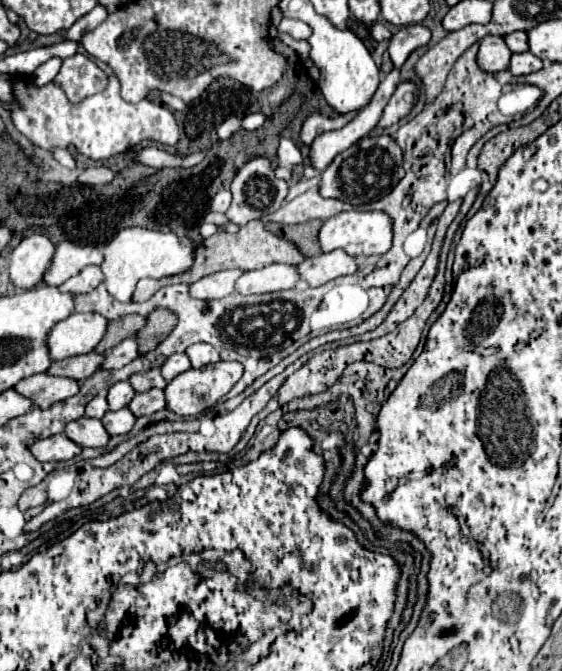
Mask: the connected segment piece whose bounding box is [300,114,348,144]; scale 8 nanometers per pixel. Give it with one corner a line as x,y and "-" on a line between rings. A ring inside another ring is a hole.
312,114
306,118
302,130
300,130
300,140
302,144
312,144
312,140
322,134
322,132
328,132
328,130
338,130
342,126
348,124
348,118
344,116
338,116
338,118
326,118
322,114

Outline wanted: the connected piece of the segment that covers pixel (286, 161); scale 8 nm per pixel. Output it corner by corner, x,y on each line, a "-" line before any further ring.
280,138
280,146
278,146
278,164
280,166
286,166
286,168
292,168
296,164
302,162
302,156
300,156
300,150
298,146
288,140
288,138

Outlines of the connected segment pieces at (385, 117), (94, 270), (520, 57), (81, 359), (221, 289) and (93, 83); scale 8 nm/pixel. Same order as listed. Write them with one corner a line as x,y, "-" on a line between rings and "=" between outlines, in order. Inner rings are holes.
400,82
396,92
392,94
390,102
386,104
384,108
384,114
382,114
382,120
380,120
380,128
386,128
386,126
392,126
396,124
400,118
404,118
412,106
416,104
416,84
412,82
=
88,266
84,268
78,276
70,278
68,282
64,282
60,286
60,292
68,292
68,294
86,294
92,292
100,282
104,280
104,274
98,266
=
520,52
520,54
512,54
510,58
510,72
514,76
524,76
524,74
532,74
536,70
542,68
542,60
538,56
534,56
532,52
=
96,352
64,358
64,360
52,362
52,366
48,368
48,374
72,378
72,380
86,380
100,368
100,360
104,360
104,356
96,354
=
222,270
216,274
210,274
194,284
190,284
190,296
198,300
214,300
224,298
234,292
234,282
242,276
240,270
=
76,54
64,60
54,82
64,88
72,102
80,102
106,88
106,74
96,66
92,58
86,54

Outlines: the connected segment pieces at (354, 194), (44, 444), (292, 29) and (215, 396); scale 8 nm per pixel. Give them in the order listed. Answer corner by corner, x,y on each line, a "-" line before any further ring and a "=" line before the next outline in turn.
388,134
364,136
354,146
340,152
332,160
332,164
322,172
320,194
322,198
336,198
342,202
350,202
352,206
362,206
384,198
388,192
392,192
394,180
398,184
402,176
404,176
402,150
396,144
396,140
=
56,434
56,436
36,440
32,444
30,452
40,462
64,462
64,460
72,460
74,456
78,456
82,452
82,448
78,444
74,444
68,436
=
282,18
282,22
278,24
278,30
280,32
286,32
286,34
290,34
292,38
308,38
310,34
312,34
312,28
306,24
306,22
302,22
302,20
292,20
292,18
=
216,362
204,368
190,368
182,374
178,374
174,380
168,382
168,386
164,388
164,396
166,396
166,408
172,410
178,416
196,416
200,412
204,412
206,408
214,406
222,396
226,396
232,386
240,380
244,368
240,362

